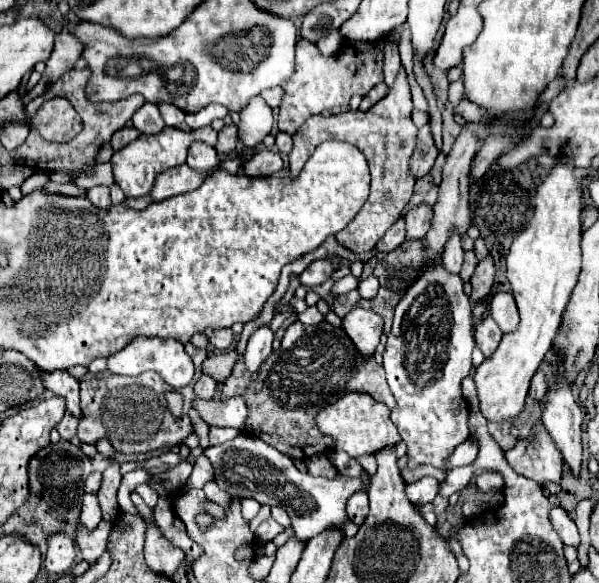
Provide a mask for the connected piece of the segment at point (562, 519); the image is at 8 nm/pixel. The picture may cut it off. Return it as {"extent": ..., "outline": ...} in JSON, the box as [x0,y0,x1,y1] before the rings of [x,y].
{"extent":[551,506,581,548],"outline":[[[559,506],[553,508],[553,510],[551,510],[551,520],[553,520],[553,526],[555,526],[555,530],[559,532],[563,544],[575,546],[575,548],[581,544],[577,526],[575,526],[575,522],[569,518],[569,514],[567,514],[563,508],[559,508]]]}

